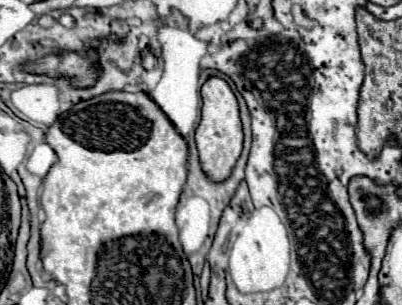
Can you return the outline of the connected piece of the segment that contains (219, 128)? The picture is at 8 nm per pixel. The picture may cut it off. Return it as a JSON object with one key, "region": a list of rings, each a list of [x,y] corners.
{"region":[[[213,76],[203,84],[201,96],[203,96],[203,116],[201,116],[201,124],[197,128],[197,134],[195,134],[195,142],[197,142],[203,170],[215,182],[221,182],[231,174],[231,170],[241,154],[241,148],[243,148],[243,130],[241,130],[241,120],[239,120],[239,106],[237,106],[237,98],[231,92],[229,84],[219,76]]]}

